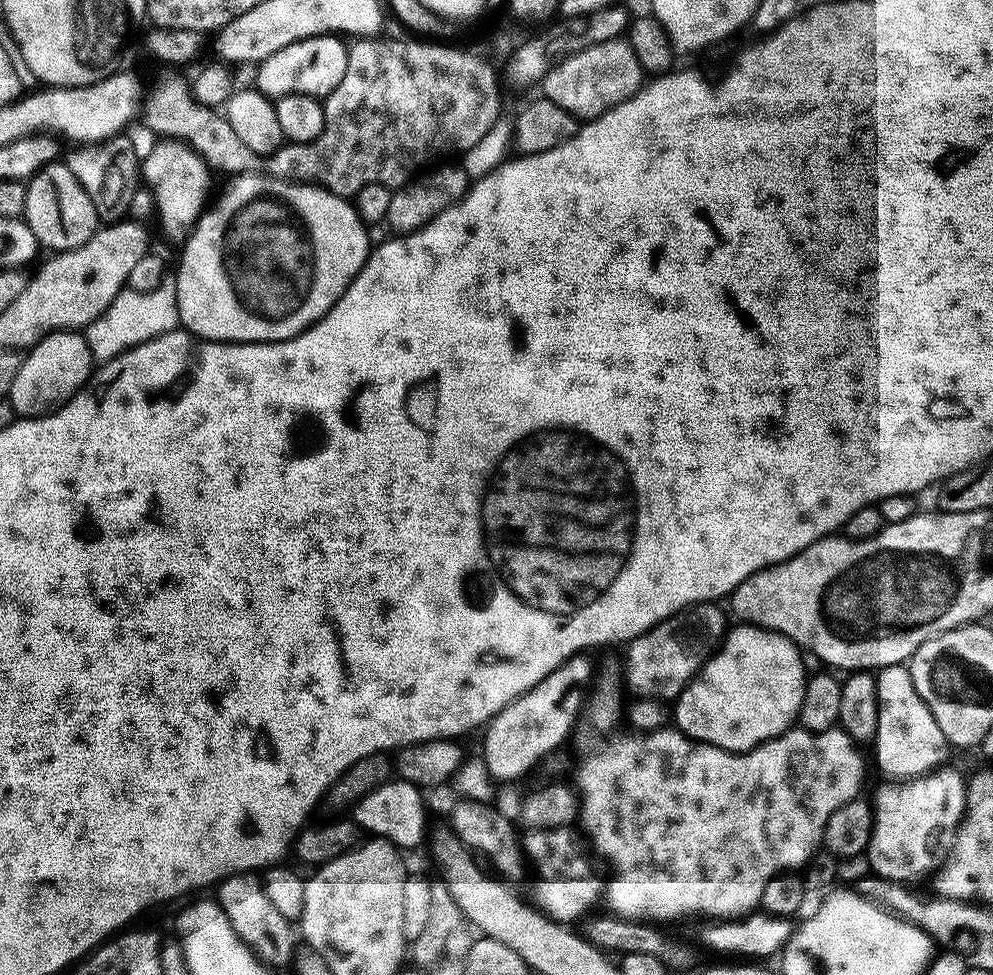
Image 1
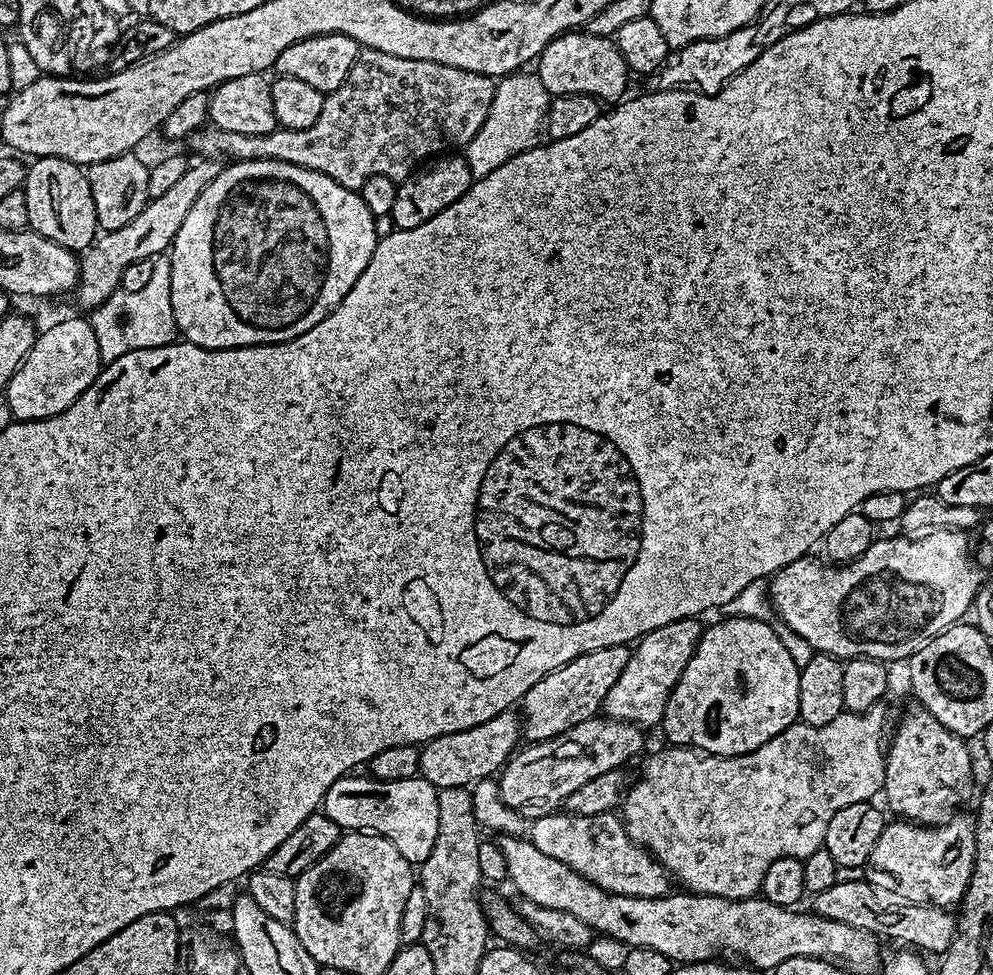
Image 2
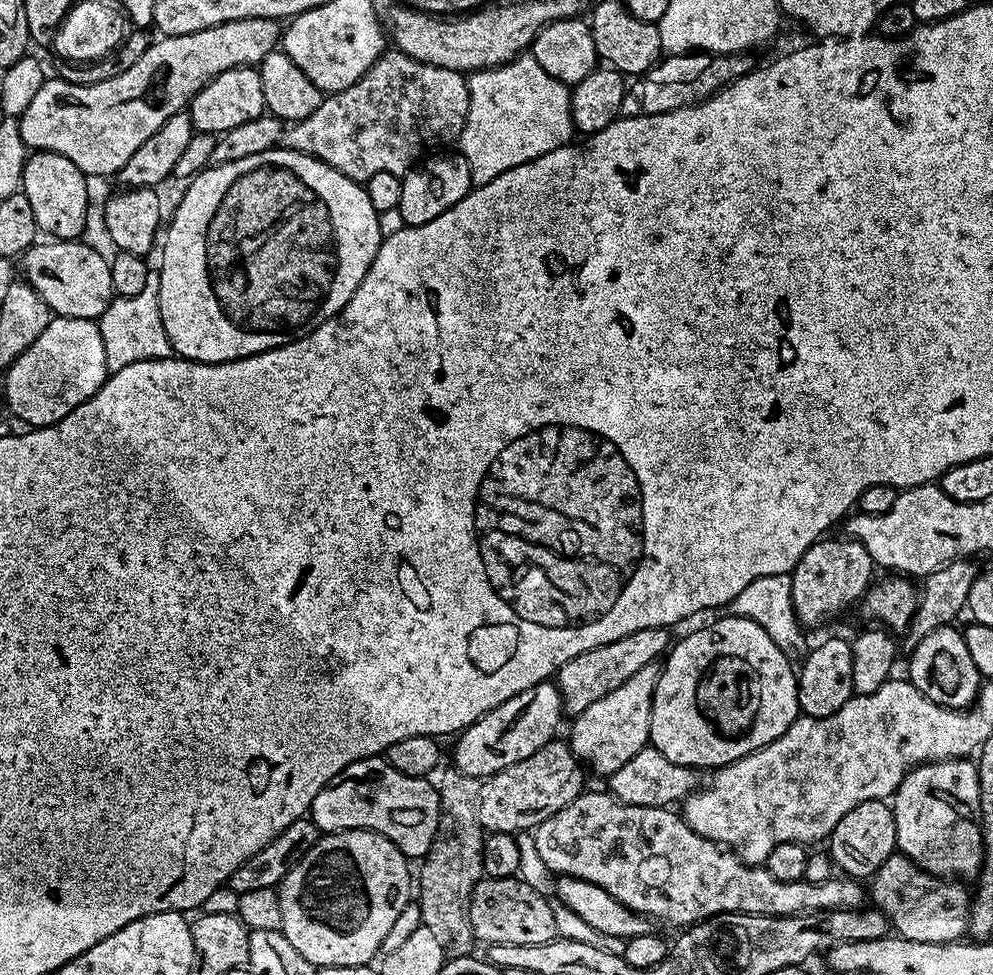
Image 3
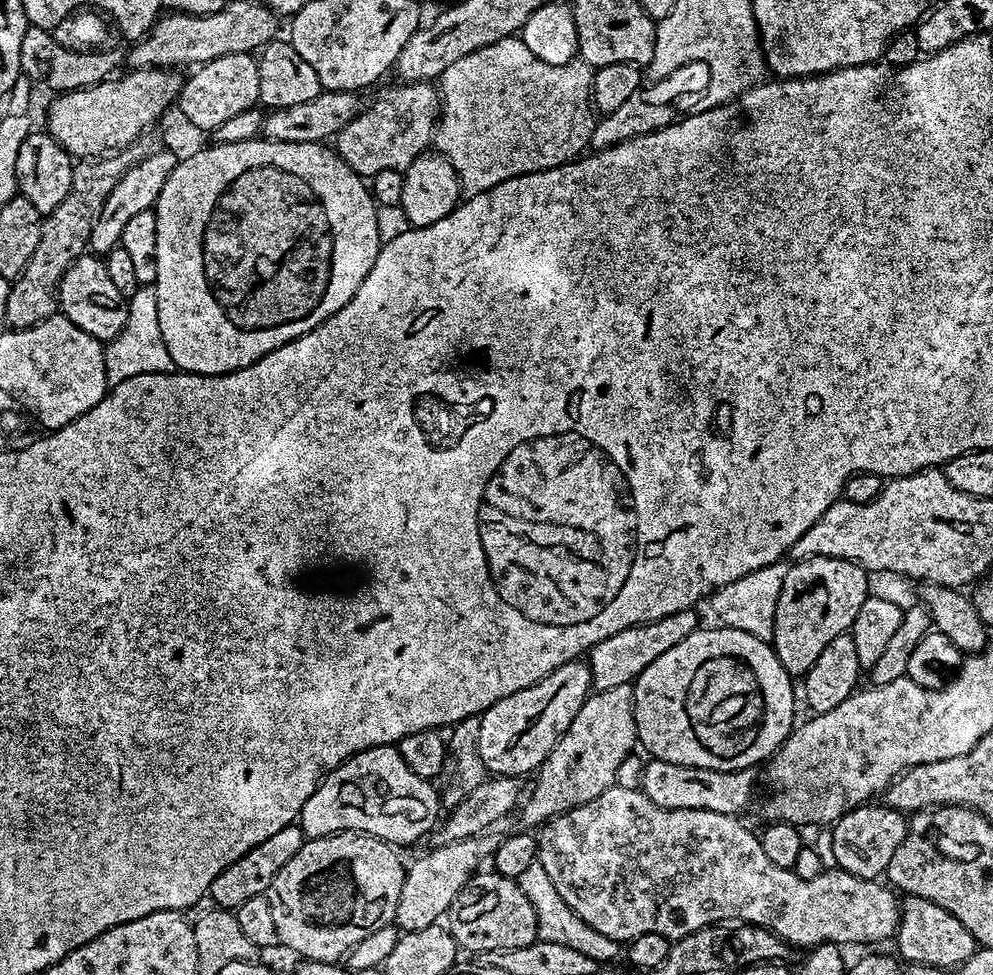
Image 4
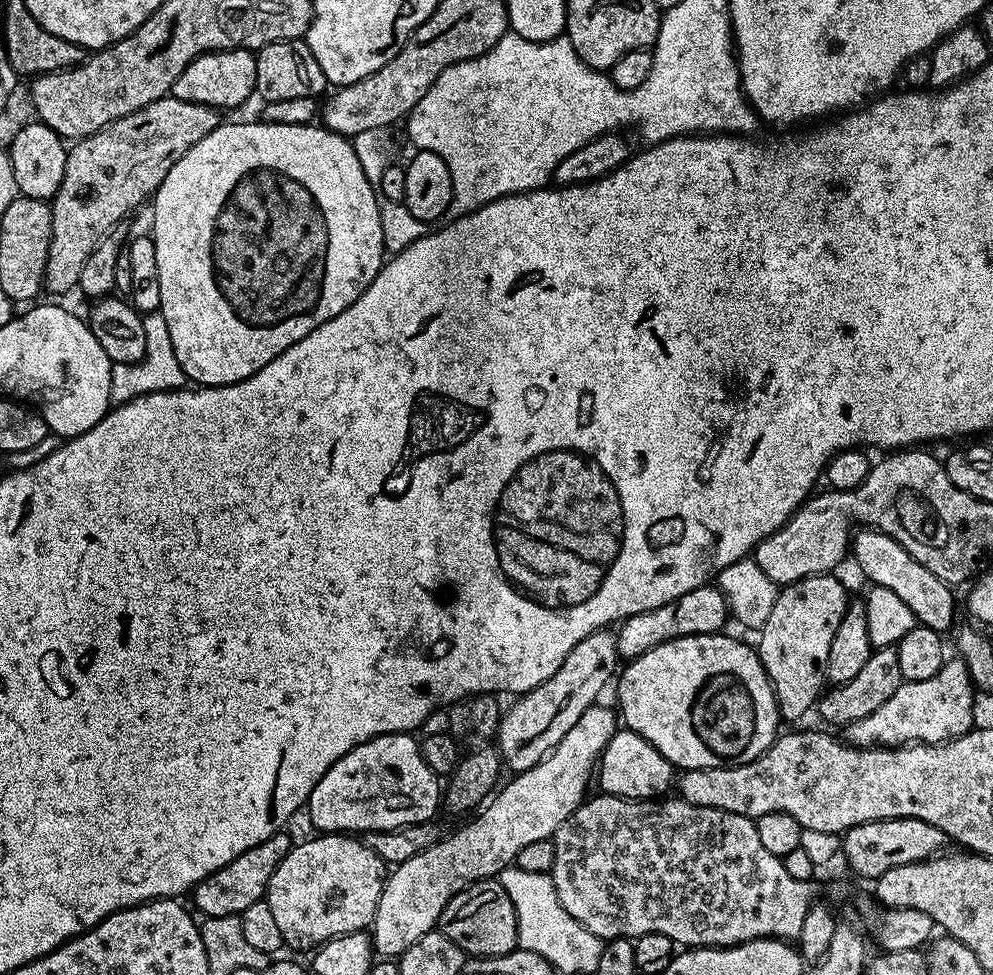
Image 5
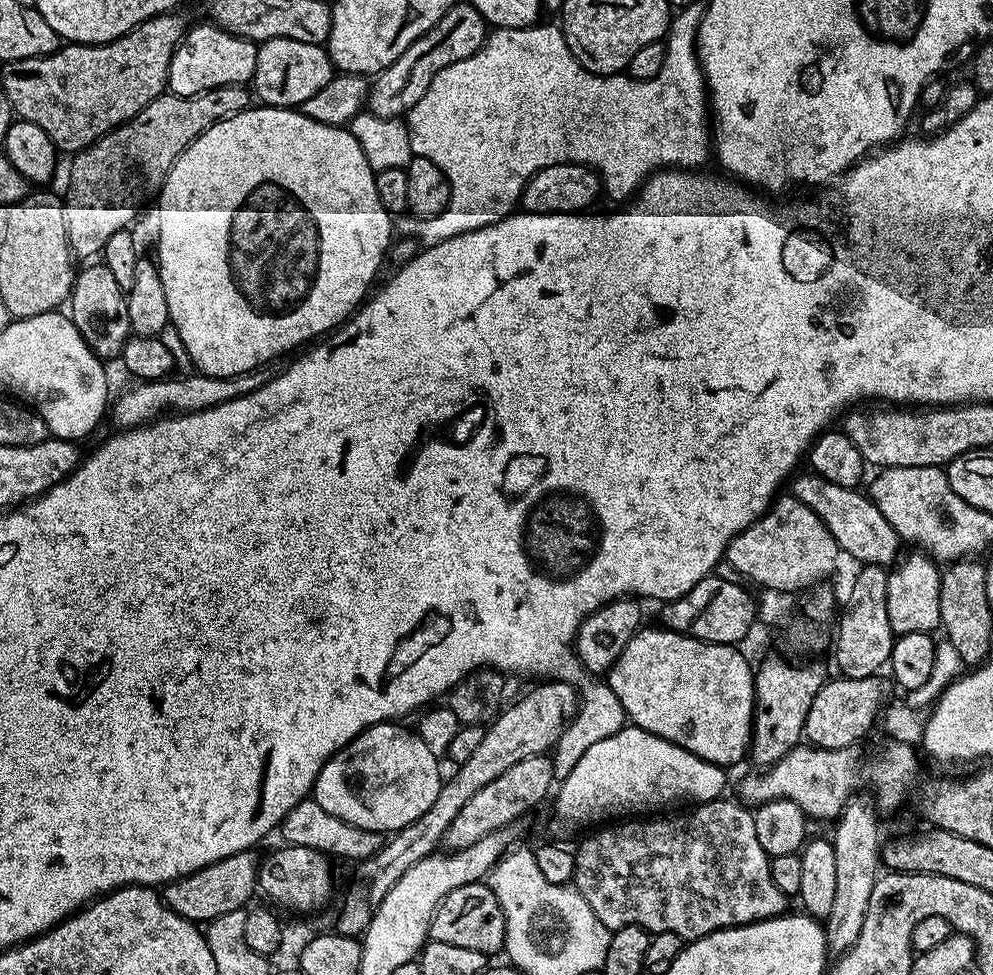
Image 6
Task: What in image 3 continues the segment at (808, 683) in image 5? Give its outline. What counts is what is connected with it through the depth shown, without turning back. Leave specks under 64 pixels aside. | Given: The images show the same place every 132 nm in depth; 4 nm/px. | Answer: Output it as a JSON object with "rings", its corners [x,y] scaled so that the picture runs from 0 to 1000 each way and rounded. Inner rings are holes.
{"rings":[[[827,552],[817,558],[808,568],[796,590],[798,592],[799,624],[806,639],[830,640],[837,632],[845,630],[849,624],[863,618],[879,598],[880,579],[872,560],[857,552],[834,554]]]}

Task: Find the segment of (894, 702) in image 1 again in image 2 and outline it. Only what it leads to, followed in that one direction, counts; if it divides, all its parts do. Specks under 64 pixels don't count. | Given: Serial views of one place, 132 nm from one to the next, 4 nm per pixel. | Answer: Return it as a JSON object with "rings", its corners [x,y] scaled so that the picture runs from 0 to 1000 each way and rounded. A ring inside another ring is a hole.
{"rings":[[[924,722],[914,726],[910,735],[902,743],[902,752],[898,755],[898,764],[895,762],[890,776],[890,806],[888,816],[894,819],[895,834],[909,839],[919,845],[942,847],[951,844],[964,832],[967,819],[979,800],[979,775],[975,772],[972,756],[962,755],[941,732],[937,732]]]}

